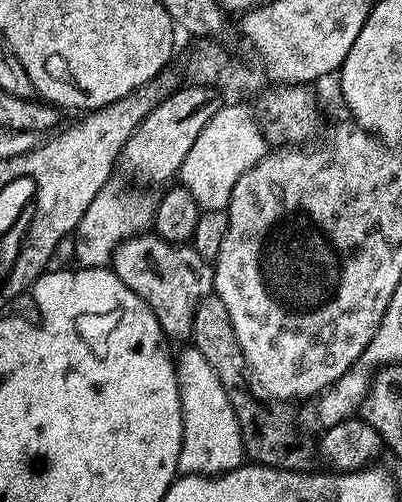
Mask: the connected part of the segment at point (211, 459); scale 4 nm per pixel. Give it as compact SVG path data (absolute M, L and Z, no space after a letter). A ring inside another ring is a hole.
M187 347L182 354L177 354L174 370L182 408L179 474L187 477L216 477L220 473L239 469L247 460L246 448L236 411L228 399L224 383L220 383L220 375L216 375L212 363L208 363L208 359L204 359L204 355L200 355L200 351L193 347Z

